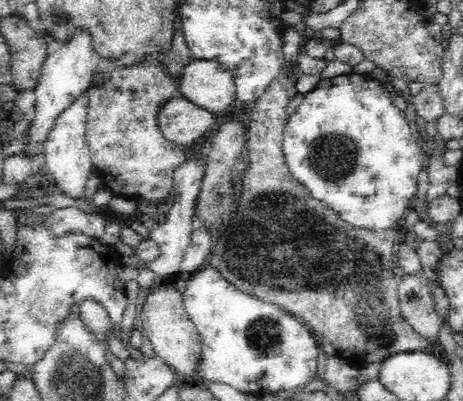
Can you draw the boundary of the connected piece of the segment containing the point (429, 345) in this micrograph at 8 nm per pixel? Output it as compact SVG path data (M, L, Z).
M296 55L293 64L285 62L280 73L255 102L254 109L247 113L249 127L244 154L247 169L242 172L239 206L217 234L217 237L222 237L216 239L216 243L213 241L214 249L211 249L208 261L216 269L222 269L222 276L230 277L234 285L242 285L239 289L245 293L254 294L262 301L270 301L269 304L284 309L284 313L292 315L317 338L326 339L335 348L338 357L346 359L354 368L362 369L372 363L383 364L387 358L398 353L425 352L443 357L444 350L439 341L435 343L417 333L401 315L397 293L401 279L397 279L392 272L401 242L400 228L373 230L346 223L324 202L312 197L306 185L294 178L288 169L282 149L289 118L286 107L296 98L296 81L302 73Z

